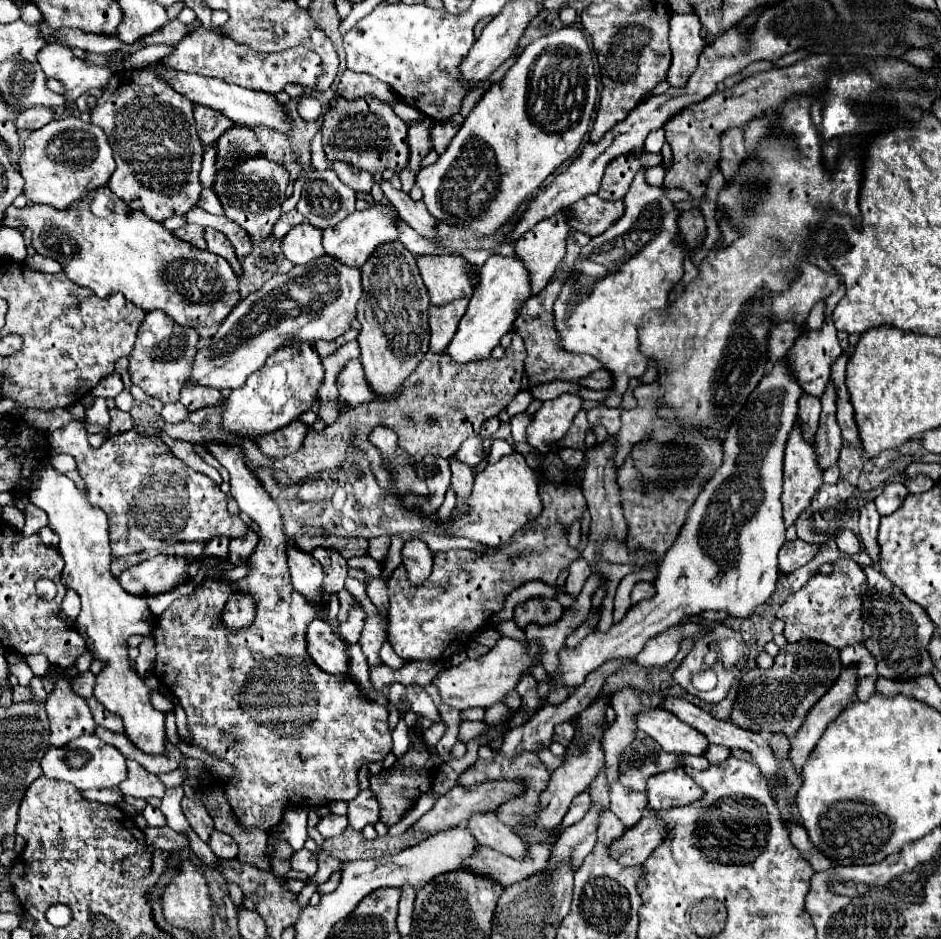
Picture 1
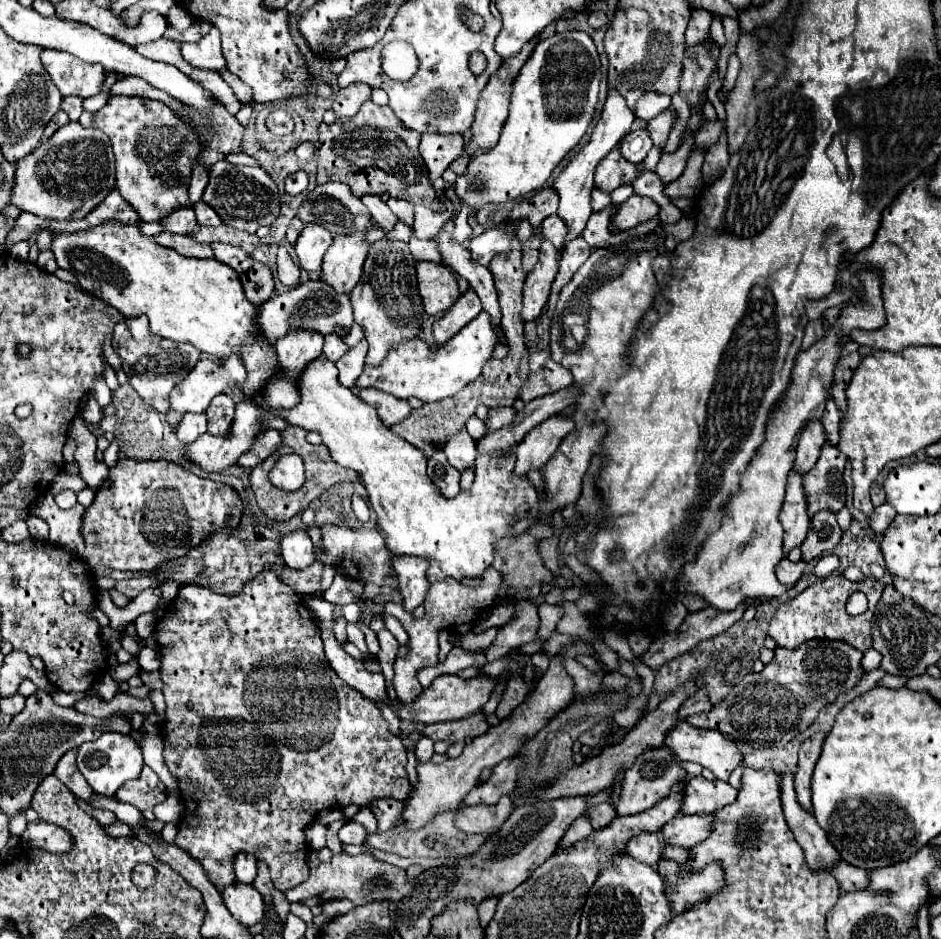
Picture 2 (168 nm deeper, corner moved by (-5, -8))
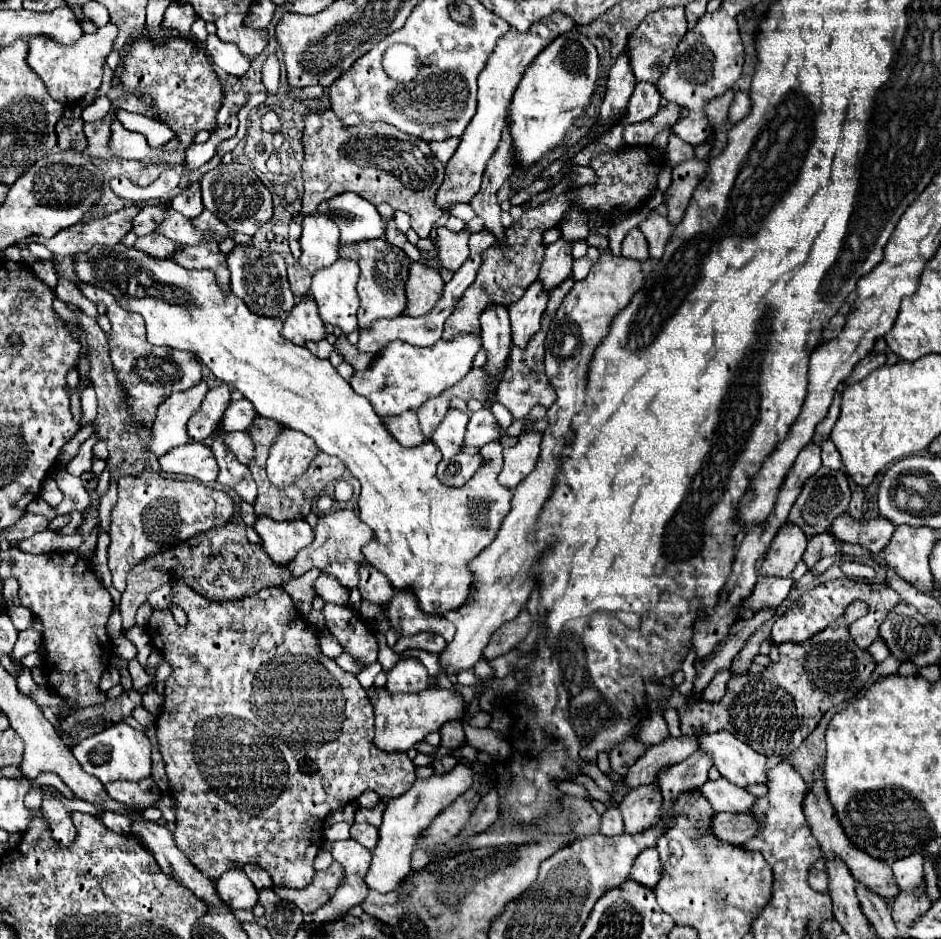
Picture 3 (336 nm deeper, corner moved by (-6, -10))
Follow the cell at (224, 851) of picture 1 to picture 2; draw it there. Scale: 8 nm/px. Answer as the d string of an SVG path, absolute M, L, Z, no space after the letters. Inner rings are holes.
M239 853L235 857L235 877L241 883L253 883L255 875L257 875L257 859L249 853Z

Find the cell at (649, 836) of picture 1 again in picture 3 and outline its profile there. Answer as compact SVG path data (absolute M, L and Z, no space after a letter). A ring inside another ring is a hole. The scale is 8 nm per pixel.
M716 813L712 817L712 835L724 843L742 845L754 835L754 821L748 813Z

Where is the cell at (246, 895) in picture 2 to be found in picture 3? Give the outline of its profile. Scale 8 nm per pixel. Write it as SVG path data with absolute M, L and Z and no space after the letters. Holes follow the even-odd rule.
M232 869L230 873L224 873L218 879L216 889L218 889L222 901L228 907L232 907L232 909L252 911L254 905L258 903L258 891L256 891L256 887L238 869Z

